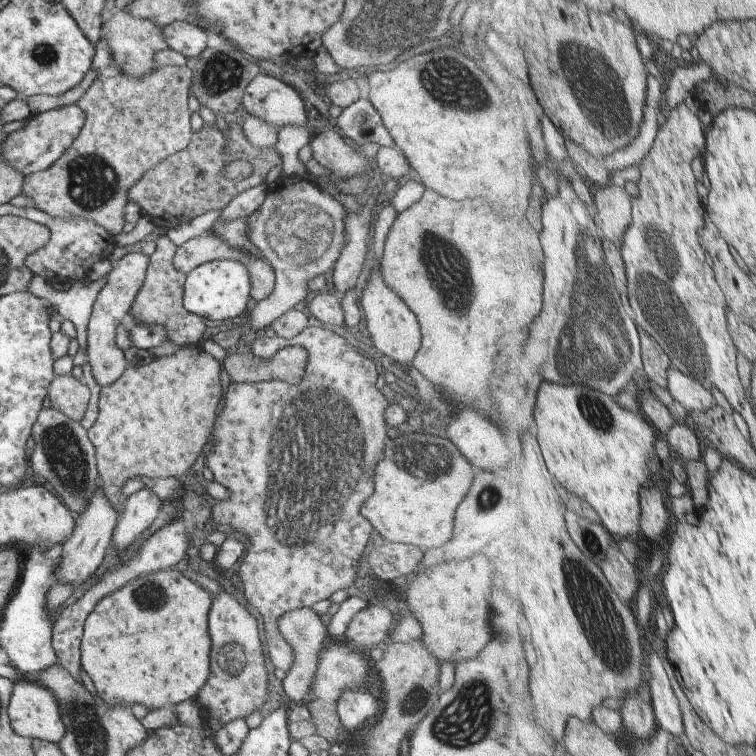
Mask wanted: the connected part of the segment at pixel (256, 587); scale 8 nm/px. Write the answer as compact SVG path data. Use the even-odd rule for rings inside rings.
M312 322L300 334L294 338L280 338L276 334L272 336L262 336L258 338L251 346L250 351L253 356L260 358L270 358L274 354L278 354L280 350L288 346L300 346L307 352L306 366L304 366L304 374L300 378L298 384L290 384L283 380L270 380L270 382L231 382L226 388L224 394L224 410L220 412L218 420L214 423L214 428L210 432L209 441L216 440L216 444L212 446L212 450L206 456L205 464L210 468L214 476L214 480L224 486L231 494L228 499L215 500L211 506L211 515L209 524L215 526L227 526L230 531L235 530L236 533L242 533L250 541L248 552L244 556L244 560L239 565L239 574L237 582L240 584L244 596L250 604L258 610L262 620L264 621L264 638L266 638L266 646L268 646L268 658L275 668L280 668L288 672L294 666L295 654L291 644L280 634L278 630L278 620L280 616L290 612L290 610L301 609L302 607L310 607L320 600L330 598L334 592L340 590L348 590L355 584L358 578L359 564L362 562L362 555L368 544L373 526L360 514L360 508L364 506L364 501L375 491L373 485L373 477L376 472L376 465L384 460L385 444L388 437L388 424L384 424L384 411L386 411L389 402L382 395L380 390L376 388L376 380L378 372L374 365L374 356L360 352L352 345L349 339L340 336L336 329L322 328L317 322Z

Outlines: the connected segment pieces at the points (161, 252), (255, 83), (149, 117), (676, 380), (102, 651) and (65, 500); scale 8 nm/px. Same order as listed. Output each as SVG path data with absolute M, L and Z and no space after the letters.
M160 234L154 242L156 242L156 250L148 256L150 260L148 260L145 279L130 307L129 319L134 318L138 324L144 324L144 326L154 326L154 324L164 326L168 340L178 346L199 345L204 336L206 324L198 314L188 312L184 308L186 275L182 274L180 270L174 270L174 264L172 264L177 246L172 243L167 234Z
M257 73L248 83L242 102L248 114L265 120L273 127L282 128L286 125L309 126L302 98L294 88L278 78L268 76L264 73Z
M193 64L184 68L159 66L144 78L126 78L120 73L100 73L82 94L77 104L86 120L80 134L62 156L50 168L42 172L24 175L23 196L31 199L34 206L54 218L93 220L116 236L122 232L128 192L151 168L168 156L183 151L191 141L190 103Z
M675 366L669 370L669 388L672 396L690 413L709 411L716 406L714 394L698 375L688 376Z
M183 565L140 575L134 580L127 582L122 588L112 592L112 594L103 596L88 615L83 626L83 637L81 640L81 666L92 679L94 688L96 688L100 698L104 702L108 702L108 704L122 702L128 708L131 708L134 704L140 704L144 708L148 708L148 712L150 712L153 709L174 707L181 702L196 697L198 691L206 684L210 676L210 650L212 640L210 640L209 633L209 612L212 604L211 599L210 594L195 582L194 575L188 572Z
M50 407L47 410L42 409L38 414L32 426L31 437L36 445L29 461L33 474L44 480L52 494L70 512L76 512L80 516L99 485L95 448L88 438L87 429L80 422Z

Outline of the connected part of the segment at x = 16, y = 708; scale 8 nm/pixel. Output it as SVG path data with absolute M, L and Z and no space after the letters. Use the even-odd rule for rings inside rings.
M26 676L12 682L9 718L14 732L28 739L38 738L38 740L58 743L66 730L66 726L64 726L64 722L60 718L60 708L58 708L58 702L56 702L54 694L48 688L28 680Z

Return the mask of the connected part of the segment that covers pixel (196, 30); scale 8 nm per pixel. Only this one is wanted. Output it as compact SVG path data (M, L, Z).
M178 20L161 27L168 48L183 54L191 63L206 48L206 31L200 27Z

